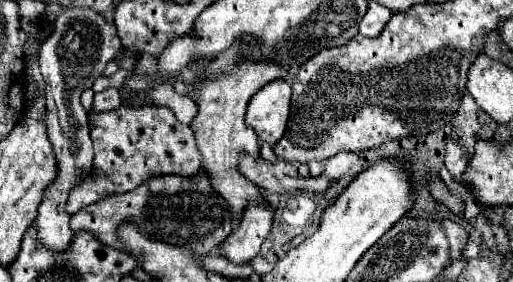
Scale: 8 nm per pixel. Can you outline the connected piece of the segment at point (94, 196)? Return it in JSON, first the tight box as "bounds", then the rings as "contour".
{"bounds":[67,105,201,215],"contour":[[[121,105],[111,111],[91,111],[89,129],[95,147],[93,177],[77,185],[67,201],[67,211],[73,215],[85,205],[99,201],[105,195],[127,193],[141,181],[157,175],[193,177],[201,171],[201,155],[189,125],[177,121],[169,107]]]}

